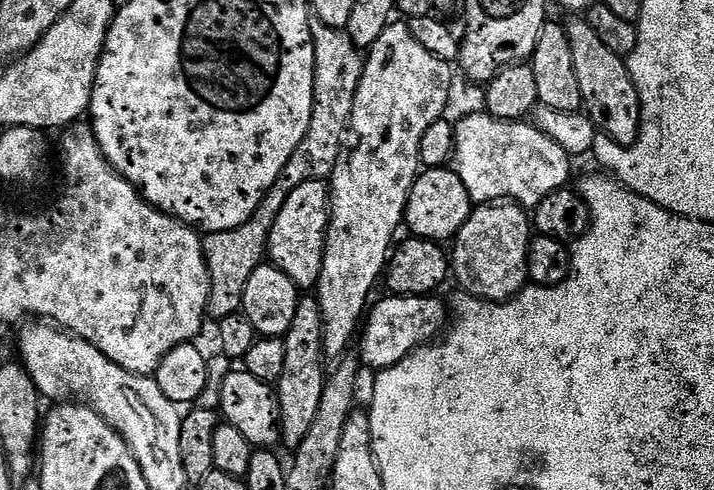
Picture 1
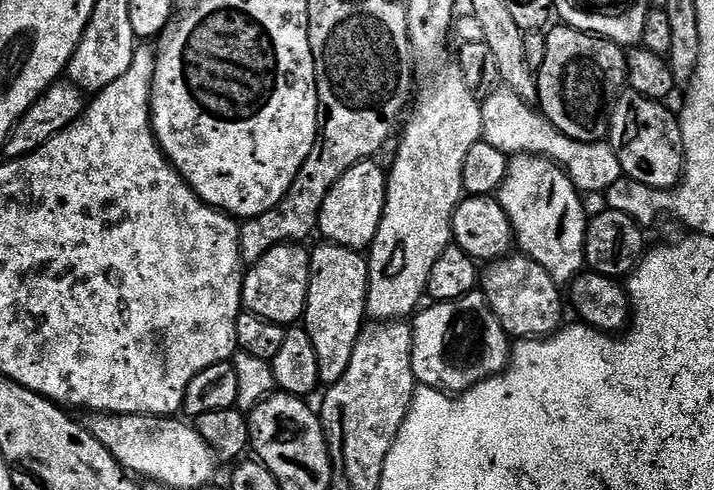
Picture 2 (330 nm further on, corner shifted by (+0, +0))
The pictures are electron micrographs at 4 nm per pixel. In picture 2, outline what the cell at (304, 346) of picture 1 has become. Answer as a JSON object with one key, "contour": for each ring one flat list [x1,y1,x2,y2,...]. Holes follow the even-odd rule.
{"contour":[[321,243,321,248,312,248,310,252,310,282,302,327,310,334,310,342,314,342,314,354,318,354,318,374,321,385,337,384,346,374,346,366,350,366,350,358,354,354,356,341,360,339,366,324,368,310,368,262,355,248,343,248,340,244]]}

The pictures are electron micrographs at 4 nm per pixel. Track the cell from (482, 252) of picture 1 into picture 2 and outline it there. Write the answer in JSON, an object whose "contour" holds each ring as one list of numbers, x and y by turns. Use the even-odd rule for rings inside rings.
{"contour":[[516,254,511,258,501,258,489,263,482,272,482,288,484,296,496,315,496,320,509,332,520,340,533,338,547,338,560,331,564,316,564,304,560,301,561,289,550,276,546,274,538,262,529,260,523,254]]}

